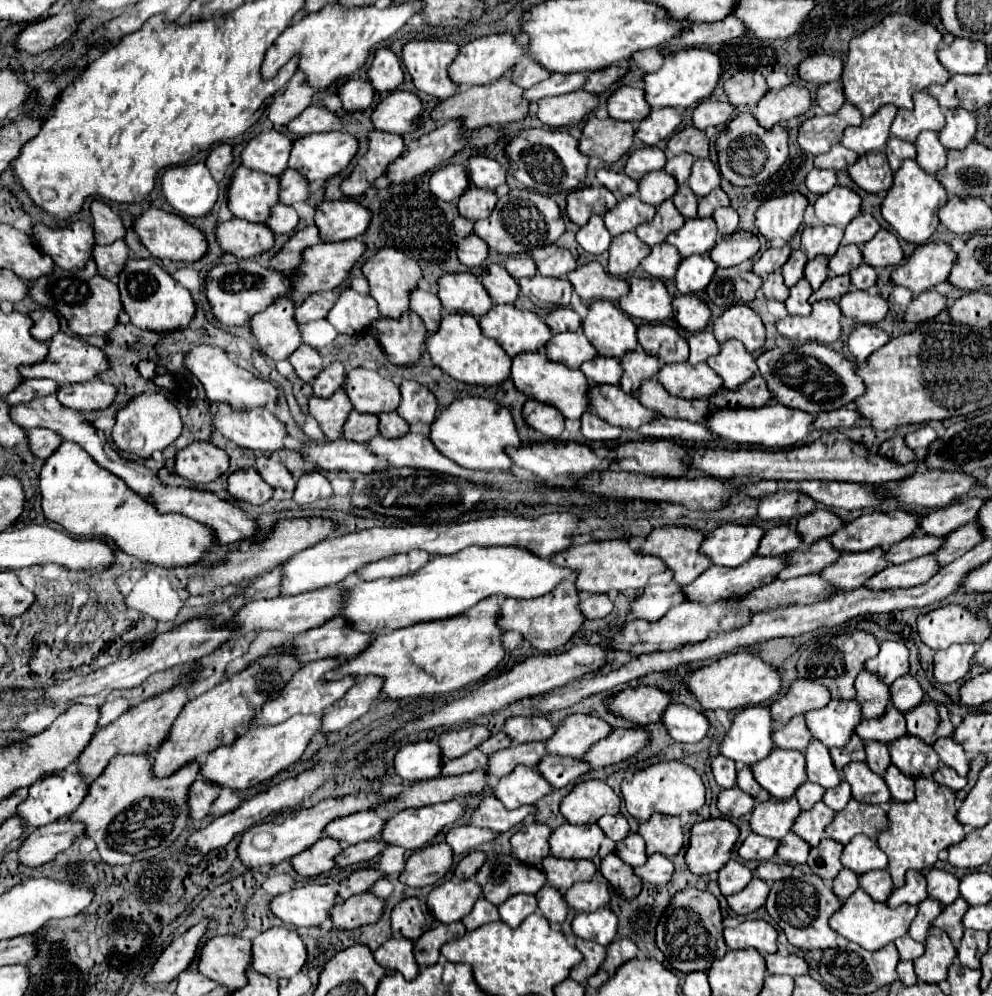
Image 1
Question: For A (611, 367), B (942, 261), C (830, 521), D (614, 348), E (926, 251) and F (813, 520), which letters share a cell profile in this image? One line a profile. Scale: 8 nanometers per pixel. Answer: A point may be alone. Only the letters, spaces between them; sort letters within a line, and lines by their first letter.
A
B E
C F
D

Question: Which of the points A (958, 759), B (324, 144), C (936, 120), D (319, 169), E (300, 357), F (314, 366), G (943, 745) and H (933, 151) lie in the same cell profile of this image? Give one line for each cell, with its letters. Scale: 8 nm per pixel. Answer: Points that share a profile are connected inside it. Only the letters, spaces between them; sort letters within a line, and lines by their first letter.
A G
B D
C
E F
H

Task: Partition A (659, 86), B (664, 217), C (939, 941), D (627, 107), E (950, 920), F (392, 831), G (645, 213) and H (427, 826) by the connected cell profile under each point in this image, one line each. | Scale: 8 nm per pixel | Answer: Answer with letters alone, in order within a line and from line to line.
A
B
C
D
E
F H
G

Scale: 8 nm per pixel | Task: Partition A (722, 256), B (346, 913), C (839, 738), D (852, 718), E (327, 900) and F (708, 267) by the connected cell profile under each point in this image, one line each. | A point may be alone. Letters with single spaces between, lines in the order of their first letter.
A
B
C D
E
F

